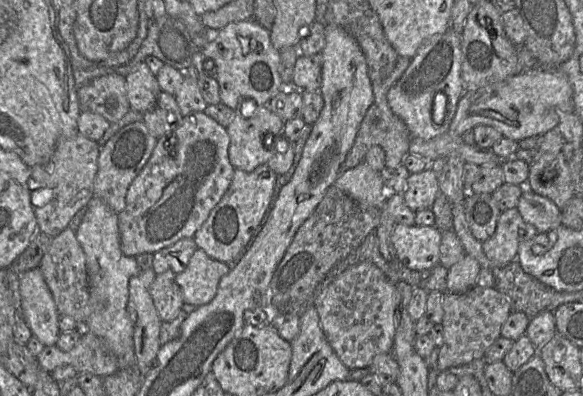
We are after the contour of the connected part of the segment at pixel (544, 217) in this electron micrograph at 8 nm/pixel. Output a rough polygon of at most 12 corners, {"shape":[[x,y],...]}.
{"shape":[[527,187],[517,208],[538,233],[562,225],[561,209]]}

